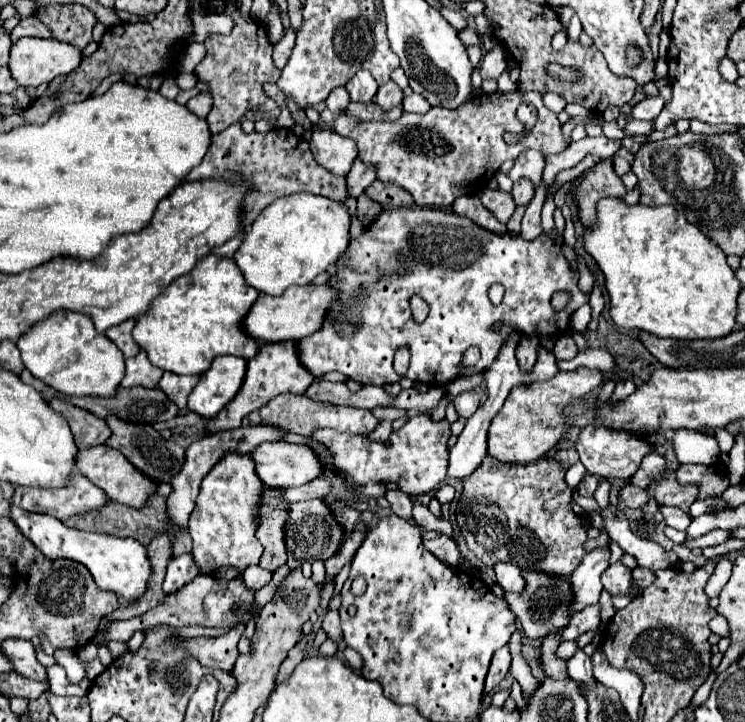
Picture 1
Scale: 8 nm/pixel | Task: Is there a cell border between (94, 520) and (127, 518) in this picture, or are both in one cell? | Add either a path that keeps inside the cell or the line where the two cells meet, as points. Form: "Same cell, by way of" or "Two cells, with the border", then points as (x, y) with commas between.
Same cell, by way of (111, 516)

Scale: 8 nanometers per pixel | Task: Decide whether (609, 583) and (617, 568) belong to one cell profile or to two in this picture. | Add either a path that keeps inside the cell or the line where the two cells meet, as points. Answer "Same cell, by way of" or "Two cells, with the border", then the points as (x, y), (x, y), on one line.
Same cell, by way of (617, 577)

